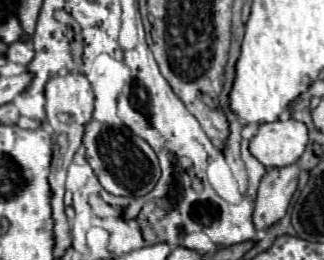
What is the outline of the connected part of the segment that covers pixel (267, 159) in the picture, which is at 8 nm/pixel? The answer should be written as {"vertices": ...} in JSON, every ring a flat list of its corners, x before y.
{"vertices":[[280,118,258,128,258,134,250,140,250,152,266,168,290,166,298,162,306,144,306,126,292,118]]}

